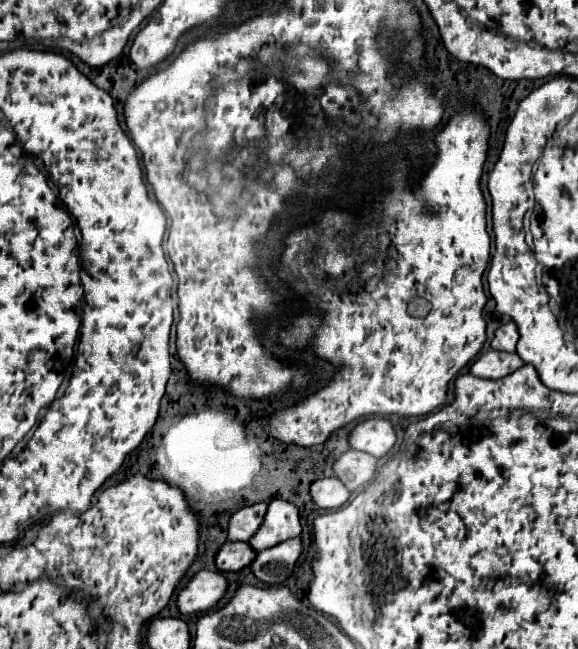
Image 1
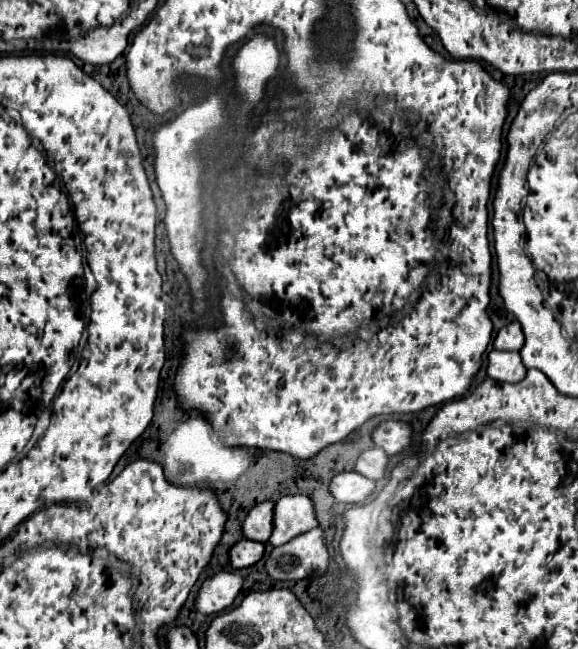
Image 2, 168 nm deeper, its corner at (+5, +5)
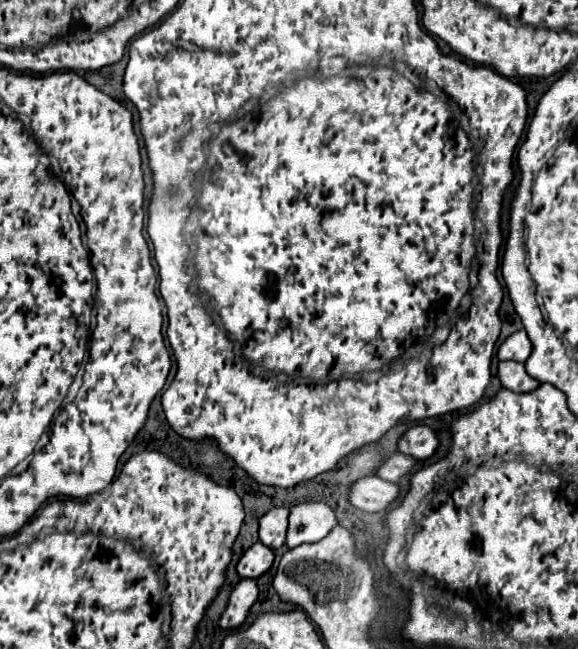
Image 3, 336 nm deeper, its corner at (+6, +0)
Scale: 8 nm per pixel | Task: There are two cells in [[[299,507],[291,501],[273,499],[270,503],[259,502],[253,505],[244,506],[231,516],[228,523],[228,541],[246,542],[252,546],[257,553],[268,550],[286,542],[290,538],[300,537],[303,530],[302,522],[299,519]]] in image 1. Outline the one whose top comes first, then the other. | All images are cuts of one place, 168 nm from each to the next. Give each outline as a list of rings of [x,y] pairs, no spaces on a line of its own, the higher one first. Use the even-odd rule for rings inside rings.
[[[273,499],[269,503],[264,523],[248,544],[259,553],[281,542],[286,542],[290,538],[300,537],[303,527],[299,519],[299,510],[299,507],[291,501]]]
[[[259,502],[238,509],[228,523],[228,541],[248,543],[253,539],[261,524],[264,523],[268,506],[267,502]]]

